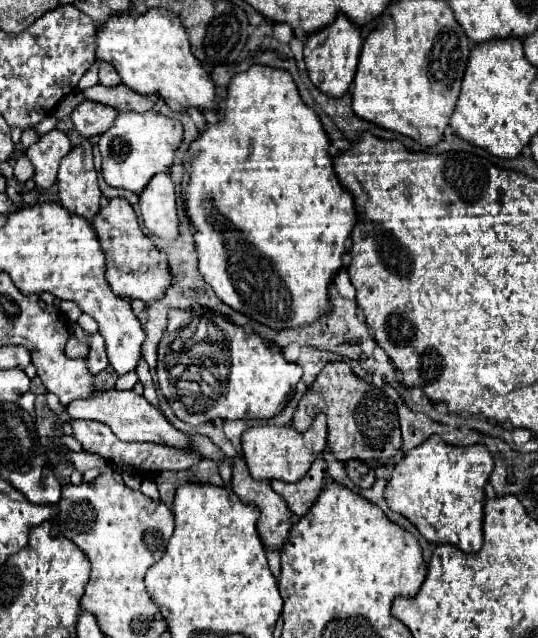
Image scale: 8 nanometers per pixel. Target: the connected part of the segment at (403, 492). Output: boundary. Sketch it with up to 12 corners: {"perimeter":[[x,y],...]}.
{"perimeter":[[439,436],[409,450],[385,486],[393,512],[433,544],[477,552],[483,444]]}

